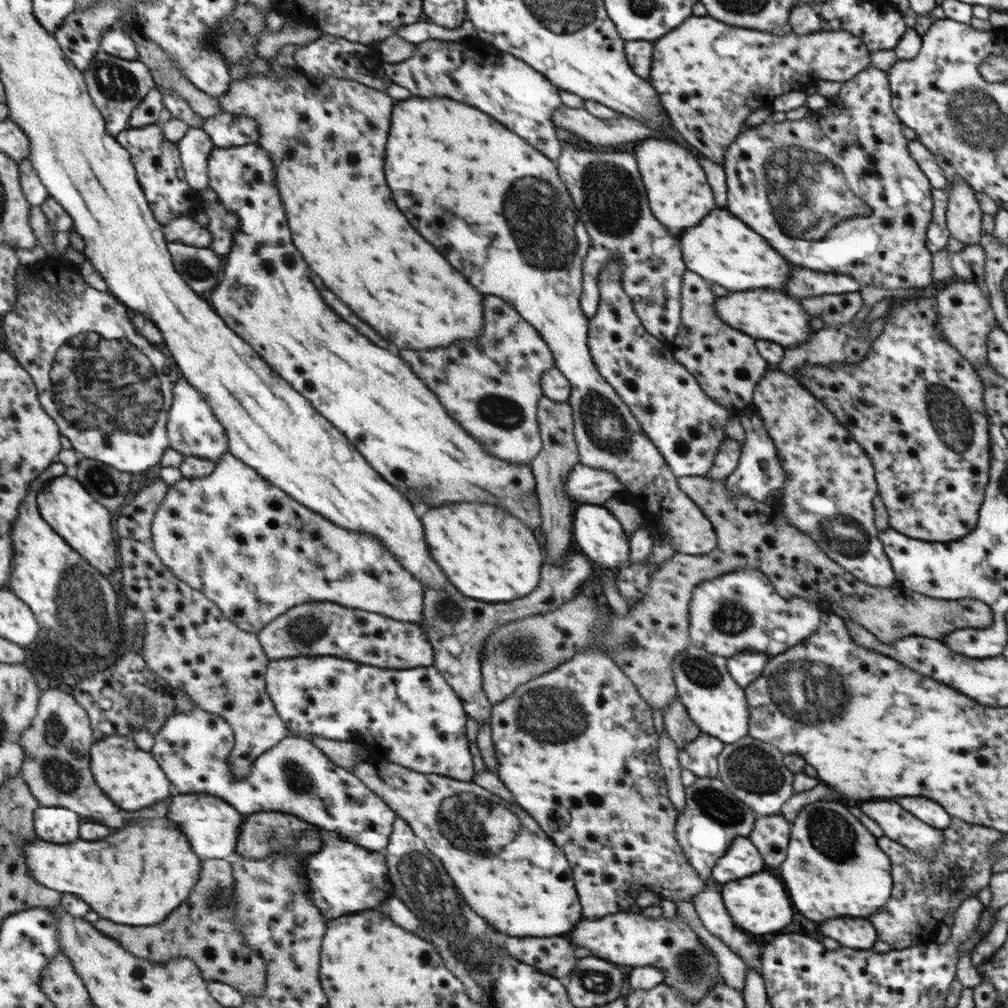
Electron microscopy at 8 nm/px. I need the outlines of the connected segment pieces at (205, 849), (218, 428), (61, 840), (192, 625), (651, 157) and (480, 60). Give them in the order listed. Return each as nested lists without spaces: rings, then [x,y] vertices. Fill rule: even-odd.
[[[192,793],[176,796],[170,818],[182,824],[182,830],[190,836],[196,852],[206,859],[233,859],[238,856],[239,842],[246,820],[231,802],[210,793]]]
[[[186,377],[181,378],[179,385],[176,386],[176,402],[170,414],[169,435],[171,448],[186,456],[212,458],[219,463],[224,455],[231,452],[231,438],[224,424],[216,416],[214,407],[208,402],[206,395]]]
[[[41,806],[36,813],[39,838],[56,844],[70,844],[82,839],[82,816],[62,806]]]
[[[124,538],[121,541],[120,555],[125,594],[146,613],[147,637],[144,656],[149,667],[155,672],[157,679],[186,691],[198,707],[214,714],[222,714],[224,718],[228,718],[228,722],[232,722],[238,736],[238,746],[233,749],[230,764],[237,779],[246,778],[256,760],[279,745],[284,738],[288,738],[291,732],[267,688],[271,658],[260,640],[259,633],[246,632],[236,626],[207,594],[178,578],[157,554],[153,544]]]
[[[648,138],[635,144],[635,158],[640,158],[640,174],[644,174],[644,186],[648,186],[648,198],[652,198],[652,210],[656,210],[656,218],[672,230],[672,234],[680,234],[686,228],[700,224],[700,220],[714,210],[712,187],[706,182],[705,170],[696,158],[682,148],[682,143],[666,138]]]
[[[427,40],[417,44],[413,57],[400,63],[383,63],[384,74],[388,76],[392,83],[407,88],[414,96],[422,98],[452,98],[456,102],[468,102],[468,106],[473,106],[476,110],[498,120],[509,130],[522,138],[528,138],[532,146],[540,146],[540,151],[547,155],[549,159],[556,161],[560,156],[560,140],[556,138],[556,128],[554,128],[554,116],[559,106],[562,106],[562,92],[558,92],[555,83],[552,83],[546,76],[536,71],[534,67],[528,66],[521,58],[516,58],[511,54],[490,48],[486,50],[486,44],[482,51],[471,48],[468,44],[461,41],[446,43],[446,41]]]

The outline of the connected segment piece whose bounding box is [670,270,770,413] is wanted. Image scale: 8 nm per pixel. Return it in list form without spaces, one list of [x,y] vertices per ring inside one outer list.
[[[695,271],[685,272],[681,286],[681,324],[670,345],[675,358],[695,375],[703,390],[716,402],[737,413],[754,401],[755,386],[770,364],[759,353],[757,339],[723,322],[716,309],[718,298],[704,278]]]

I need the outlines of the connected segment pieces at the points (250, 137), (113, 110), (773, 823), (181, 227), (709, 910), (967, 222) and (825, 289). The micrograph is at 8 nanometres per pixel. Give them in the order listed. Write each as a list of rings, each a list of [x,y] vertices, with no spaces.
[[[225,111],[208,118],[204,129],[212,135],[217,147],[246,146],[261,141],[261,124],[257,118]]]
[[[104,50],[98,53],[85,75],[95,103],[100,107],[100,110],[103,110],[108,128],[116,137],[132,127],[131,118],[135,110],[157,88],[155,74],[147,63],[140,60],[129,61]]]
[[[782,813],[771,817],[757,816],[755,828],[748,836],[764,859],[768,858],[768,866],[778,868],[787,857],[791,833],[791,822],[787,821]]]
[[[190,214],[180,215],[164,226],[170,244],[182,241],[190,246],[211,248],[215,243],[212,229],[209,226],[202,226]]]
[[[708,880],[703,893],[696,895],[692,902],[704,929],[728,945],[742,961],[762,976],[760,955],[764,944],[758,944],[756,938],[737,928],[726,910],[720,888],[716,880]]]
[[[957,176],[948,194],[950,200],[947,206],[947,226],[952,238],[965,245],[979,243],[983,236],[980,234],[982,210],[974,198],[974,190],[970,183]]]
[[[794,268],[786,294],[792,294],[791,297],[798,300],[804,297],[856,292],[861,287],[858,279],[854,279],[850,274]]]

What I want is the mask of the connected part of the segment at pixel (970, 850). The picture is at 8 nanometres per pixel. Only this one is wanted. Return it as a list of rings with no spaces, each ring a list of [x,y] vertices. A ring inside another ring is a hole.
[[[954,818],[952,824],[944,830],[946,844],[938,852],[938,856],[931,861],[919,857],[913,850],[901,845],[899,842],[888,838],[886,835],[880,837],[880,846],[892,854],[891,874],[896,874],[896,890],[892,890],[892,902],[888,902],[878,913],[871,915],[868,920],[878,932],[878,940],[888,943],[894,950],[902,950],[912,946],[925,945],[931,941],[940,928],[940,920],[945,918],[948,911],[956,911],[968,897],[978,895],[980,890],[989,886],[993,864],[993,849],[999,843],[1005,833],[992,827],[973,825],[965,820]],[[934,908],[940,908],[940,920],[934,916]]]

